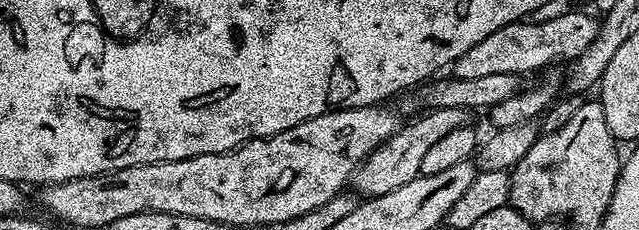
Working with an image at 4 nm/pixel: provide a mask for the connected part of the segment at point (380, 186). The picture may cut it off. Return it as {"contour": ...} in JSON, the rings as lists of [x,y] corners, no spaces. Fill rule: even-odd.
{"contour":[[[430,108],[419,116],[415,122],[399,125],[398,130],[384,144],[377,146],[370,155],[354,170],[352,190],[355,195],[363,199],[384,196],[384,192],[396,192],[408,180],[419,177],[422,174],[420,164],[424,156],[443,136],[448,136],[452,128],[460,128],[467,125],[467,111],[460,108]],[[354,186],[354,187],[353,187]]]}

